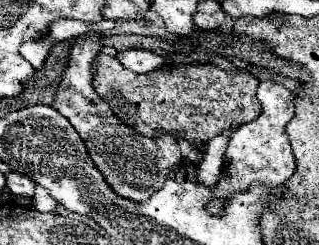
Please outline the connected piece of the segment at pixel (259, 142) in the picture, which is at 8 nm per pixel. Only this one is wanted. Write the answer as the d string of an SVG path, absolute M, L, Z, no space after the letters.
M261 81L257 89L257 99L261 103L261 115L249 123L243 123L239 129L233 131L229 147L223 155L223 171L217 189L217 199L209 207L211 213L219 213L223 201L231 197L235 191L249 189L253 181L265 181L269 185L281 185L295 173L295 155L291 141L287 137L285 125L295 115L295 95L273 81Z

